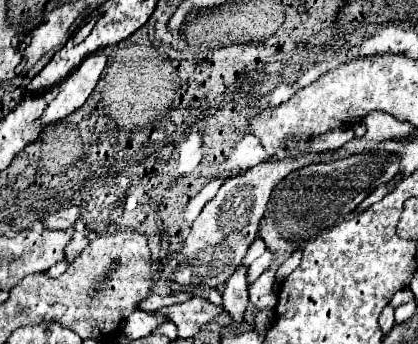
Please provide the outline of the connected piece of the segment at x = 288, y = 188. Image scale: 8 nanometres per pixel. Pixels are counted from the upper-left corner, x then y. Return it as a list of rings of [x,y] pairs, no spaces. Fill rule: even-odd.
[[[358,153],[328,163],[312,163],[284,177],[284,181],[280,181],[280,185],[276,185],[270,195],[266,219],[262,217],[258,231],[268,251],[248,267],[248,285],[258,279],[250,287],[250,303],[258,309],[274,311],[278,297],[272,293],[272,285],[276,281],[278,267],[304,243],[316,239],[322,229],[334,227],[342,219],[342,215],[354,211],[376,187],[390,183],[398,173],[398,165],[400,159],[394,153]],[[270,251],[274,253],[274,259]]]

